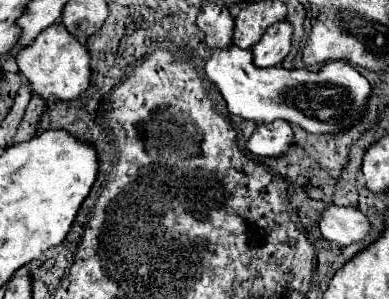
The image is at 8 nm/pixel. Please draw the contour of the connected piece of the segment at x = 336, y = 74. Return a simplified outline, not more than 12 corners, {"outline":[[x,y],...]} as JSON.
{"outline":[[214,48],[204,74],[230,114],[346,130],[370,96],[346,62],[256,68]]}

